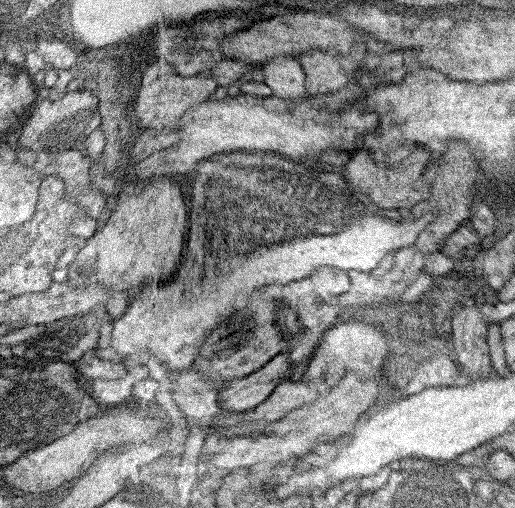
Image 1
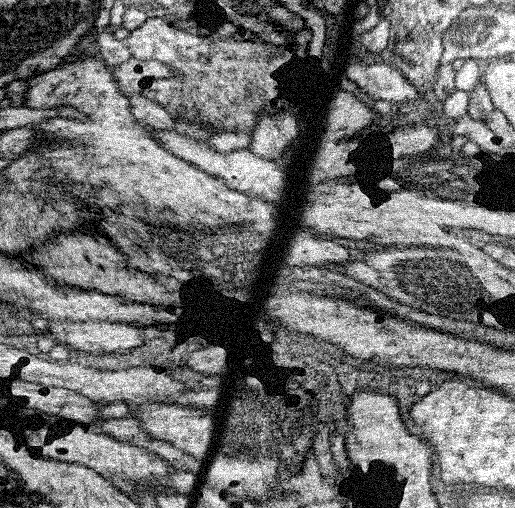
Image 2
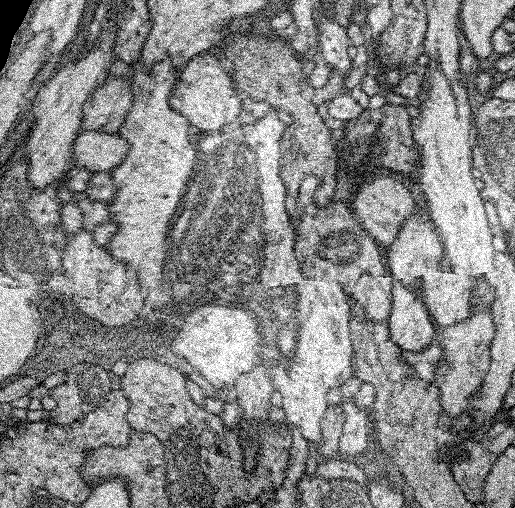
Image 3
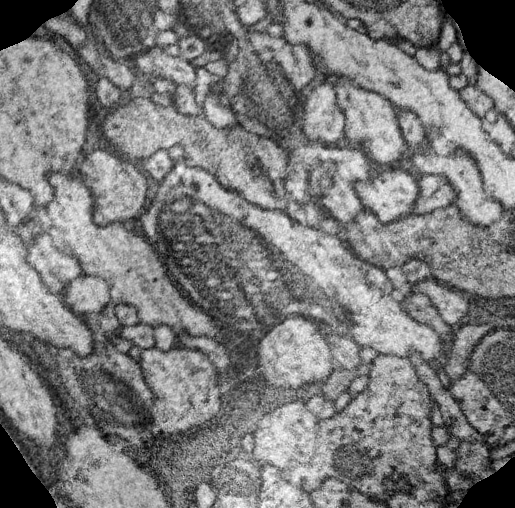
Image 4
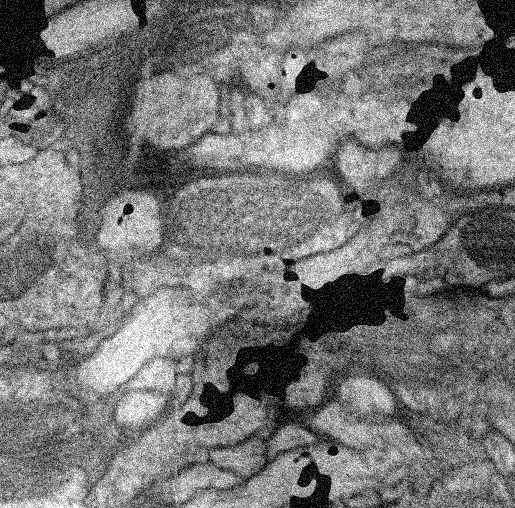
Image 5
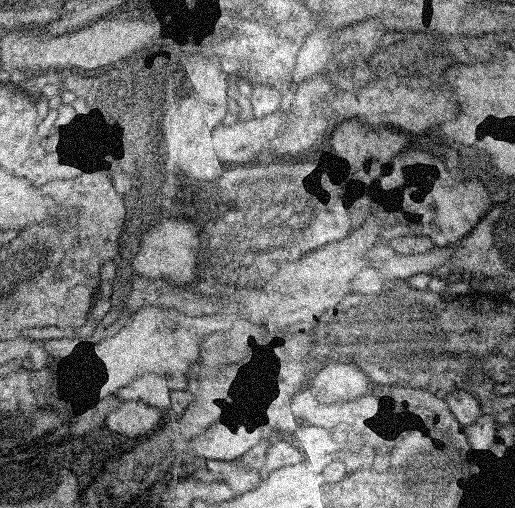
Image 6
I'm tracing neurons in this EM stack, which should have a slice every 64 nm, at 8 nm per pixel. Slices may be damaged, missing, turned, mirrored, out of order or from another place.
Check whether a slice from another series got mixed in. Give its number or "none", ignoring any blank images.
2

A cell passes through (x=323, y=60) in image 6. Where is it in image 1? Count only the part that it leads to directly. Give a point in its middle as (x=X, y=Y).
(x=284, y=77)

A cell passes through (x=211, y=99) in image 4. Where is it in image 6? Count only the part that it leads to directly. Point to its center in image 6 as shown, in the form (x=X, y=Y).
(x=366, y=284)

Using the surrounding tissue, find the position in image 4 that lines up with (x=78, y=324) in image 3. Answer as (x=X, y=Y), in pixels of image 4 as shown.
(x=180, y=447)

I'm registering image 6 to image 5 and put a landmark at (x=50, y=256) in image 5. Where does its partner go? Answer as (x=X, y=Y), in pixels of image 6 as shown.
(x=47, y=258)

